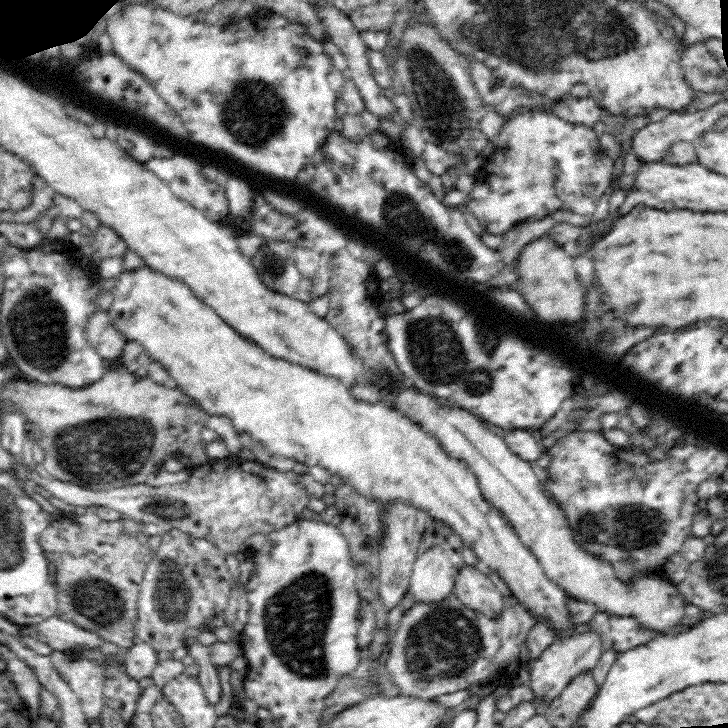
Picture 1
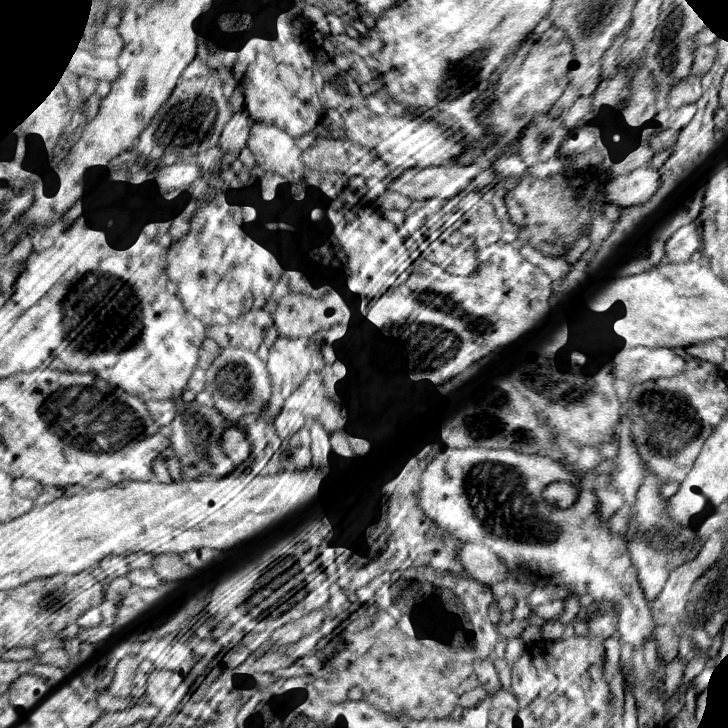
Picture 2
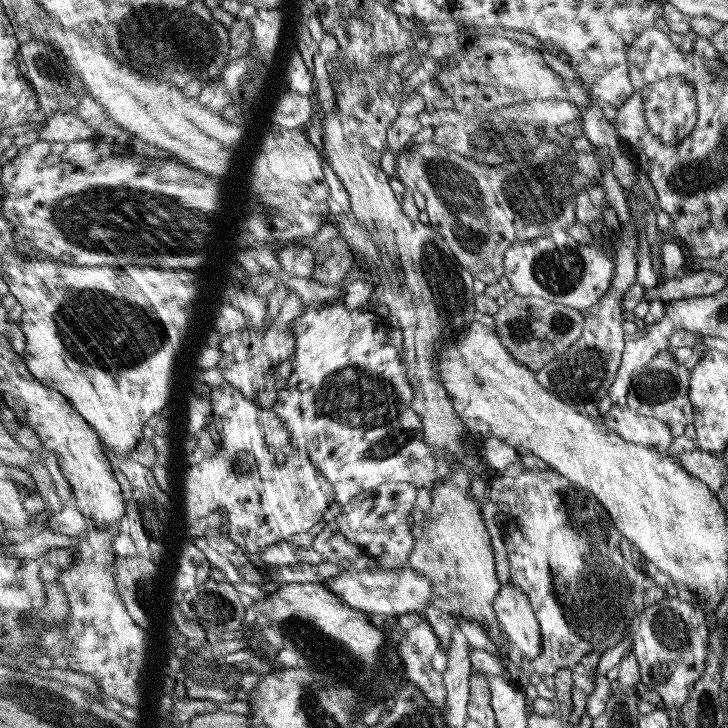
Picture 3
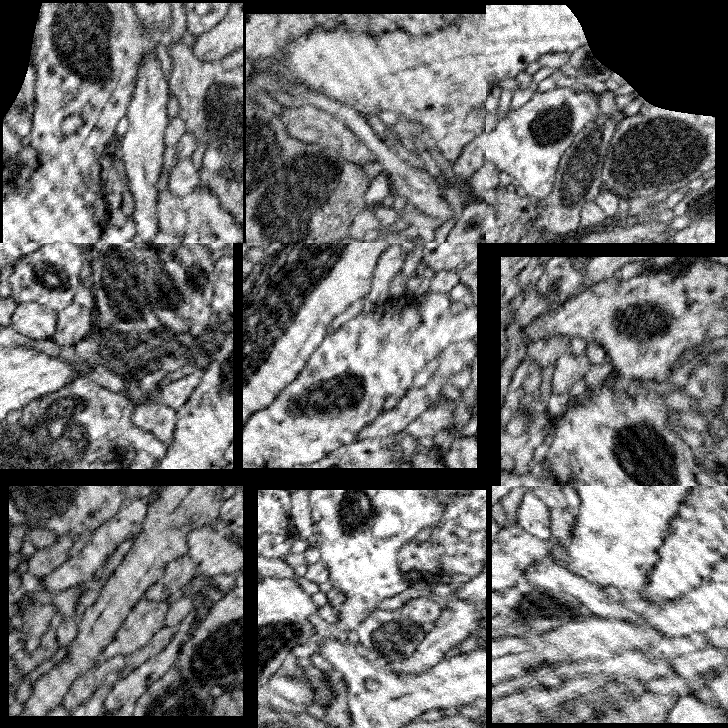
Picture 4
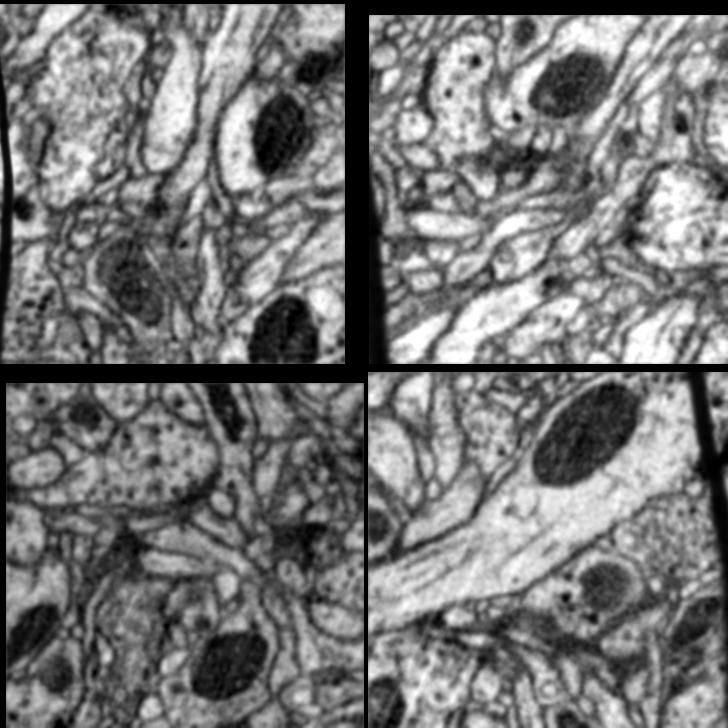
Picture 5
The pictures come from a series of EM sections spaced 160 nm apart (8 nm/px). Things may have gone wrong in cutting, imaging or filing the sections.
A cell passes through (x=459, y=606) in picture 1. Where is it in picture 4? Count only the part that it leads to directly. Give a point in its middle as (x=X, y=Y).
(x=48, y=278)

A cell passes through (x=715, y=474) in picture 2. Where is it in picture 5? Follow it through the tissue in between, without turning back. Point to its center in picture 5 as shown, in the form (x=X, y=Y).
(x=16, y=529)

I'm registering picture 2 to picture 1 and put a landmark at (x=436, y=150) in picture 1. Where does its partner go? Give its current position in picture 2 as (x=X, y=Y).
(x=216, y=146)

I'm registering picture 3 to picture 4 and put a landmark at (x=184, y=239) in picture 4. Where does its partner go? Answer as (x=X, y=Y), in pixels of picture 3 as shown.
(x=564, y=298)

